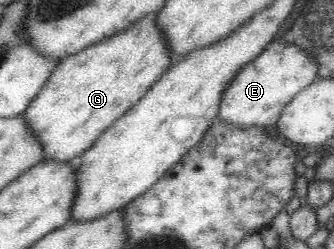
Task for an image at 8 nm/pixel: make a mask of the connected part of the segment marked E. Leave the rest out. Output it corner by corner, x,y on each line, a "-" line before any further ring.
281,39
270,42
255,59
239,67
235,78
224,89
219,99
219,109
215,119
229,122
241,130
249,128
264,128
275,125
279,113
299,91
314,83
317,78
317,62
301,47
293,43
285,43

